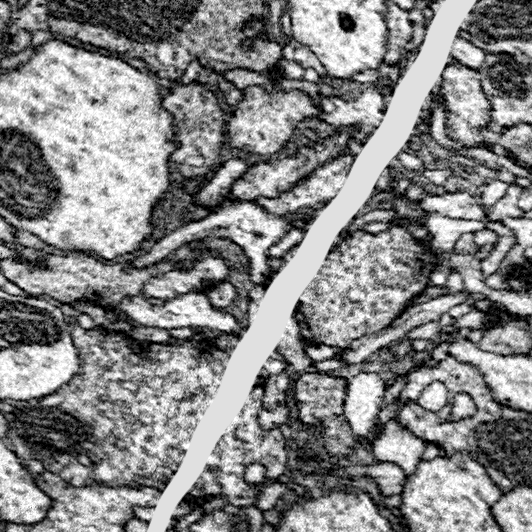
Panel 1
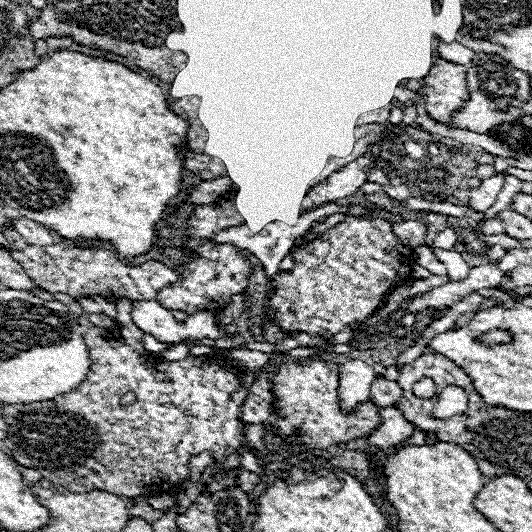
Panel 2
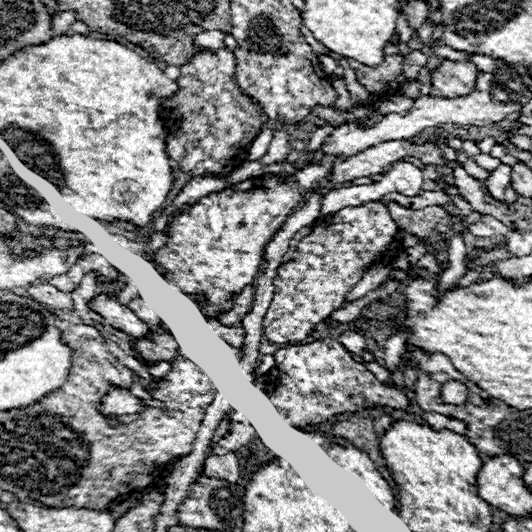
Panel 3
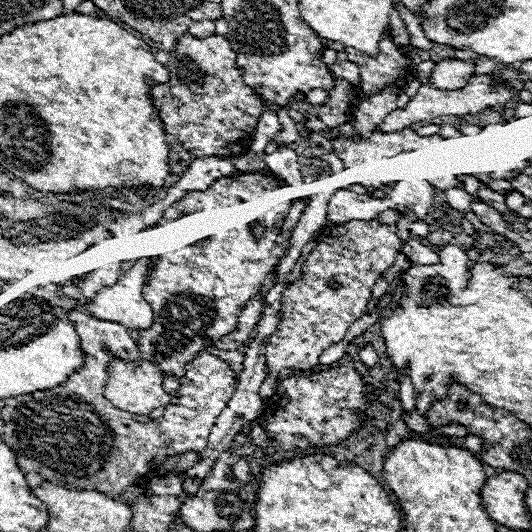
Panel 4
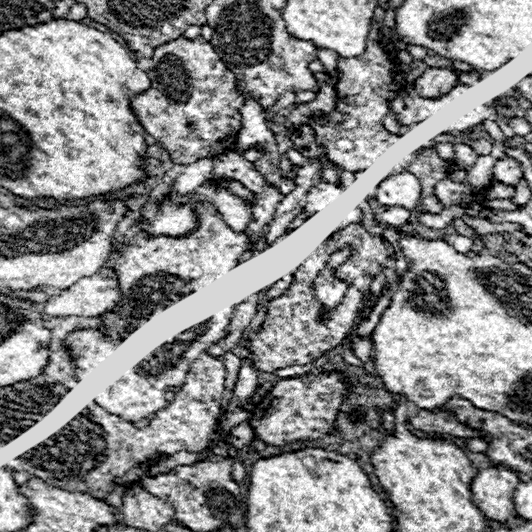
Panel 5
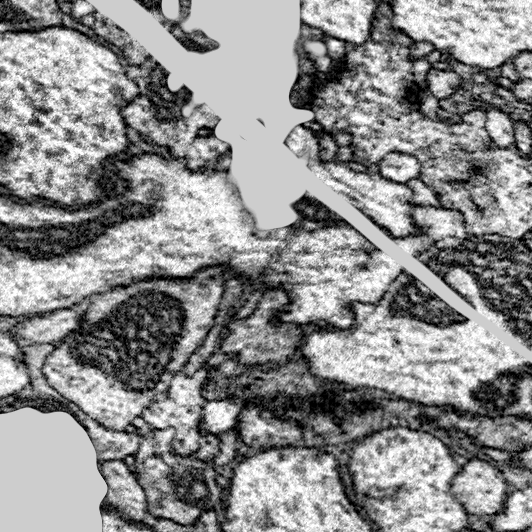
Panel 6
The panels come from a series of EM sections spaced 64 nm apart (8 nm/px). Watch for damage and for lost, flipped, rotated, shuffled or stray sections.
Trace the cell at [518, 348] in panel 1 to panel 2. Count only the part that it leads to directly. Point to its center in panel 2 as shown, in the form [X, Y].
[496, 337]

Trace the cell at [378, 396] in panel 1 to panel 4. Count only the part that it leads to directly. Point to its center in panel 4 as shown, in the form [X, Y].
[368, 356]

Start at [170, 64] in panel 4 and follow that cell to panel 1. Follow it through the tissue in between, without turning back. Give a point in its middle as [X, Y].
[200, 127]

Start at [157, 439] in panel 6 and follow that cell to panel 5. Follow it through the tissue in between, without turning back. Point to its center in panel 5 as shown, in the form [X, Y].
[204, 497]

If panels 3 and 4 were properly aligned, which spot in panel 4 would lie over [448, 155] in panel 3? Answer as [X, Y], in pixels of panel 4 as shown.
[460, 178]

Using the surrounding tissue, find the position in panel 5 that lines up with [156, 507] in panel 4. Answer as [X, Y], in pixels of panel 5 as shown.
[149, 510]

